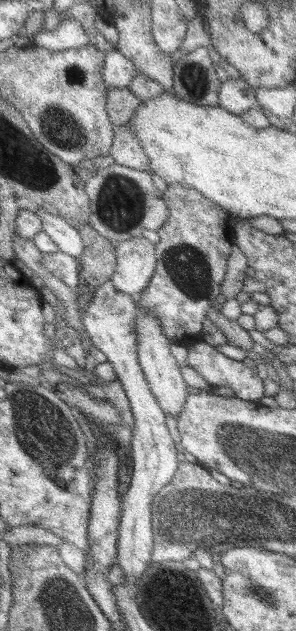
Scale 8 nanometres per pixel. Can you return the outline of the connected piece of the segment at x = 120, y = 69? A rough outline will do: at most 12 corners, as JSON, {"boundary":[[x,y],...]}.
{"boundary":[[117,49],[105,53],[102,74],[108,89],[127,88],[135,64]]}

